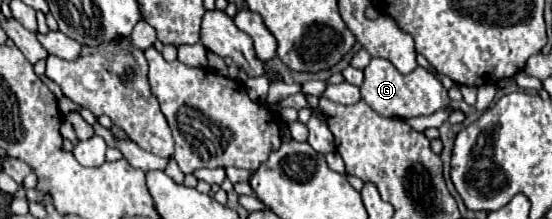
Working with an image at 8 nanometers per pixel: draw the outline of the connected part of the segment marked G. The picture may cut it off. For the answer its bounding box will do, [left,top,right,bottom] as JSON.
[361,58,449,118]

